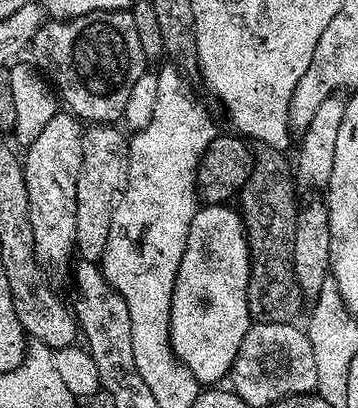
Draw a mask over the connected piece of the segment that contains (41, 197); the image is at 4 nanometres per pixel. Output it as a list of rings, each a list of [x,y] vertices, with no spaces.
[[[59,110],[45,130],[25,148],[22,157],[25,190],[29,198],[29,222],[33,226],[35,257],[44,269],[63,268],[76,255],[77,178],[81,174],[84,125],[66,110]]]

